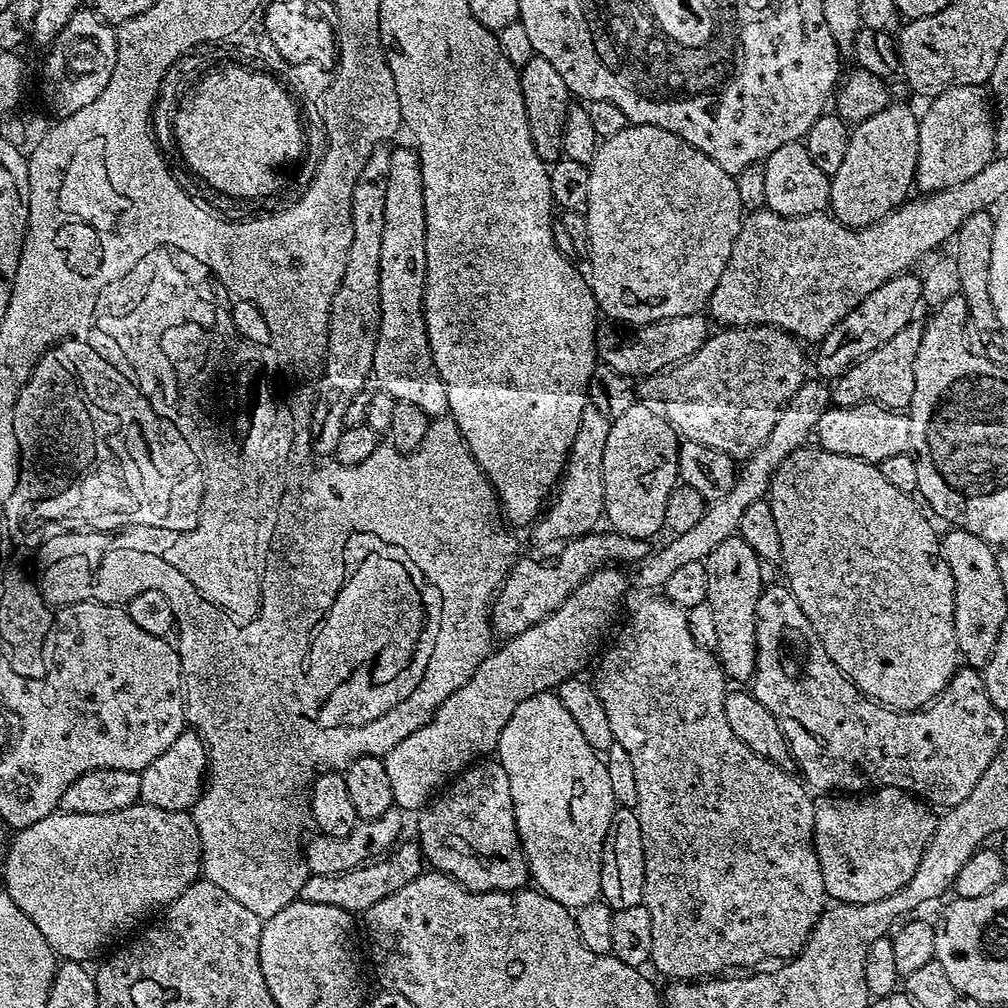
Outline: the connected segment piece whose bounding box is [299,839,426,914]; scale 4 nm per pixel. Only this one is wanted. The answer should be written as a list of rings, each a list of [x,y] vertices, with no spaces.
[[[415,839],[406,840],[397,843],[394,850],[387,854],[373,858],[367,864],[361,864],[348,872],[333,876],[309,875],[308,880],[305,879],[300,885],[299,899],[318,902],[318,906],[338,906],[353,914],[367,912],[370,906],[374,906],[374,902],[382,902],[382,898],[394,894],[394,890],[402,890],[406,882],[414,882],[414,878],[418,878],[425,871],[426,861],[419,843]]]

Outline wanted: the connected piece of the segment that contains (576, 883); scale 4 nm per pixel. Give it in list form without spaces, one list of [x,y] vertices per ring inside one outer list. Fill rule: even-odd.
[[[551,691],[537,692],[535,696],[526,698],[526,702],[522,702],[518,710],[510,714],[510,722],[506,722],[500,741],[496,743],[496,752],[502,770],[506,770],[506,778],[510,778],[516,834],[520,839],[520,850],[527,861],[531,883],[569,910],[601,899],[602,846],[606,830],[610,830],[610,818],[614,818],[618,807],[601,753],[596,752],[590,742],[586,742],[582,730],[578,730],[578,722],[570,718],[566,706],[562,706],[562,702]]]

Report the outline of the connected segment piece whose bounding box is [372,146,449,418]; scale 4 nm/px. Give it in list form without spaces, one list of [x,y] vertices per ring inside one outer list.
[[[408,146],[392,148],[390,178],[386,182],[386,223],[382,229],[382,266],[380,267],[380,329],[374,346],[374,380],[401,404],[418,406],[430,418],[449,415],[446,386],[434,366],[424,321],[426,286],[426,214],[420,153]]]

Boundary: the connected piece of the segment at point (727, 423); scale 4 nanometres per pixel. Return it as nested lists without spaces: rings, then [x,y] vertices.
[[[754,324],[750,328],[724,328],[720,333],[709,335],[708,341],[700,347],[694,354],[690,354],[690,358],[686,358],[681,364],[677,364],[675,368],[669,368],[667,372],[657,375],[651,381],[652,388],[656,392],[664,395],[663,415],[667,416],[668,421],[672,423],[673,428],[684,440],[693,440],[699,444],[705,444],[711,448],[722,450],[726,454],[730,454],[734,458],[747,458],[753,452],[759,450],[762,442],[766,442],[766,438],[770,438],[770,430],[774,430],[774,422],[778,422],[778,414],[790,402],[790,398],[794,398],[796,391],[803,386],[806,373],[804,373],[804,352],[801,341],[796,337],[784,332],[781,328],[774,328],[771,324]]]

